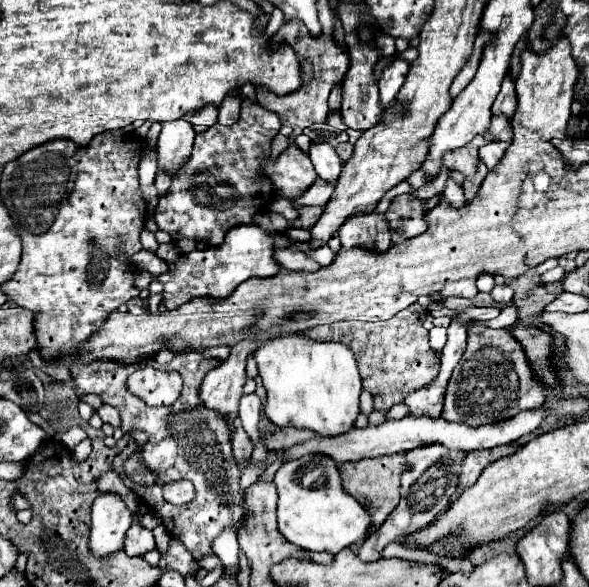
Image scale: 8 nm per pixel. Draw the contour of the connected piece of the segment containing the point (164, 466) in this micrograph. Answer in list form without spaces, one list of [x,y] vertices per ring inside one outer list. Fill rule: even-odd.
[[[178,351],[174,353],[174,359],[170,361],[170,369],[178,371],[184,379],[184,389],[180,397],[170,407],[148,407],[142,403],[140,397],[132,395],[126,387],[126,379],[138,369],[138,363],[122,365],[118,361],[94,361],[94,363],[82,363],[76,359],[72,363],[70,375],[74,381],[74,387],[84,393],[96,393],[102,397],[104,403],[116,407],[122,417],[122,431],[144,431],[148,435],[148,441],[142,449],[146,465],[156,471],[158,483],[152,487],[140,487],[138,483],[132,483],[126,477],[126,487],[136,493],[136,497],[150,507],[150,511],[162,521],[166,531],[180,539],[186,549],[194,555],[196,561],[204,559],[212,553],[212,541],[228,527],[240,529],[244,523],[246,507],[244,507],[244,491],[240,487],[240,469],[232,457],[232,445],[230,445],[230,427],[228,421],[222,419],[212,409],[204,407],[200,399],[200,379],[196,379],[196,373],[204,373],[204,359],[198,351]],[[188,479],[196,485],[196,497],[182,505],[170,505],[166,499],[162,499],[162,489],[158,485],[166,485],[172,481]]]

